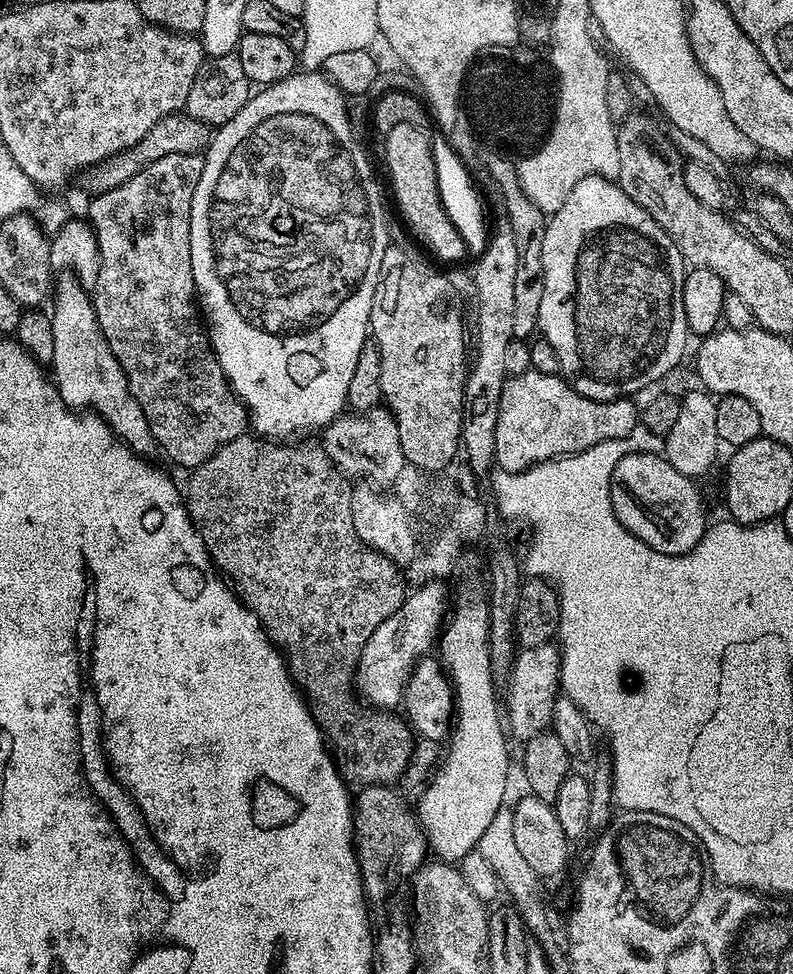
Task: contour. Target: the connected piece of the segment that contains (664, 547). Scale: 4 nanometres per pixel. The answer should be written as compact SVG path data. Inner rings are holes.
M628 452L617 459L610 486L610 498L614 506L614 514L630 534L634 534L642 542L649 544L655 552L667 556L685 556L704 537L704 500L696 489L697 481L693 477L682 474L670 466L663 455L655 456L652 452Z

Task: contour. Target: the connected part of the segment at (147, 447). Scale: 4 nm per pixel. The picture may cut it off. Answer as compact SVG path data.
M71 274L55 281L54 300L56 296L56 305L50 309L50 317L53 326L54 336L54 356L50 363L50 376L54 381L57 390L60 392L62 402L67 408L73 410L91 410L95 415L101 416L112 428L112 433L120 440L124 441L133 452L148 458L152 451L157 451L158 445L156 439L152 436L150 426L146 422L146 414L142 414L142 406L134 398L134 394L128 385L126 374L114 358L102 330L98 326L96 317L96 307L92 305L91 295L80 285L80 281Z

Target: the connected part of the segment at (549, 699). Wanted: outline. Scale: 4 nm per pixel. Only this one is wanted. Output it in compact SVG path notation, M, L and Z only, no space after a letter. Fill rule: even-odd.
M552 642L534 646L533 649L520 648L508 674L506 728L513 737L516 735L520 742L525 742L551 725L555 698L561 691L560 648Z

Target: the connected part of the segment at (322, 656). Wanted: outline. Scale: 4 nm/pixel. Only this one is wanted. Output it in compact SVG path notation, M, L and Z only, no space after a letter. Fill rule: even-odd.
M245 434L234 438L234 442L228 442L226 446L219 448L210 458L206 458L206 462L191 469L189 476L192 477L188 480L188 492L186 488L188 516L192 519L192 525L196 527L196 532L202 538L212 563L231 581L240 603L245 604L257 616L260 626L268 635L269 640L280 649L284 663L288 666L288 675L292 677L301 693L307 697L308 707L312 709L317 724L320 725L334 749L334 759L341 776L352 786L355 784L358 784L357 786L391 785L404 771L406 773L409 771L414 751L414 733L403 715L389 714L384 710L373 710L358 702L354 695L354 677L362 650L366 646L366 642L370 642L370 634L374 634L374 630L378 630L378 626L382 626L382 622L386 622L386 618L390 618L390 614L394 614L404 605L406 589L404 589L404 580L400 577L401 569L386 557L378 554L373 548L368 548L358 538L358 534L354 530L349 477L336 468L326 450L316 442L314 444L292 443L296 442L273 442L271 439L261 438L255 434Z

